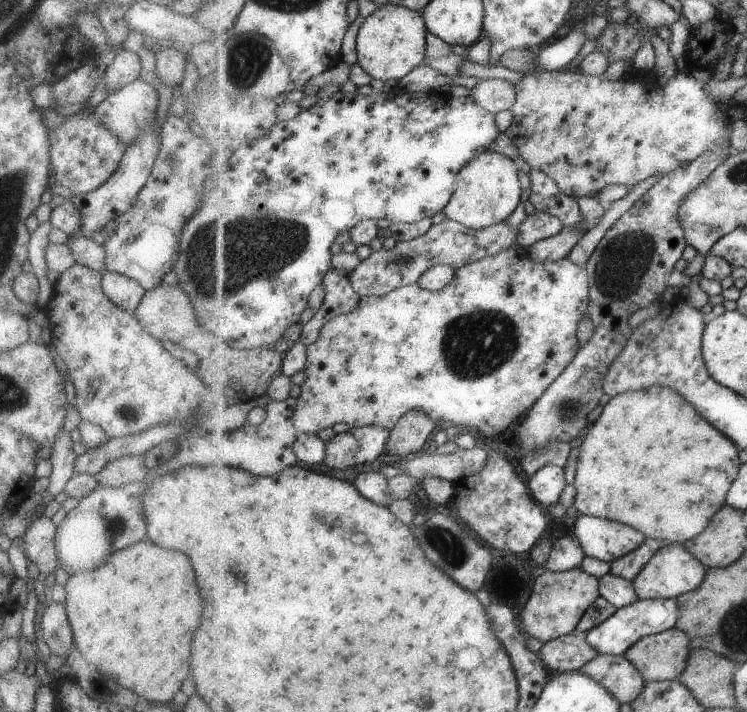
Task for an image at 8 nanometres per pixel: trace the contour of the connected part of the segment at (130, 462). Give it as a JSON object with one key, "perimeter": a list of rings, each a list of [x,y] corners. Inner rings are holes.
{"perimeter":[[[120,456],[116,460],[110,460],[100,473],[96,472],[94,478],[101,486],[120,488],[130,482],[143,480],[148,473],[145,465],[145,456]]]}

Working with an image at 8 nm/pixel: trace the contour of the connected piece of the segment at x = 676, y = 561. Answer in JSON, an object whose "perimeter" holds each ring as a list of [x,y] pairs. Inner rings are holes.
{"perimeter":[[[669,543],[656,554],[655,558],[640,572],[635,586],[642,600],[644,599],[678,599],[680,596],[693,592],[702,586],[707,578],[708,568],[694,554],[691,554],[686,544]]]}

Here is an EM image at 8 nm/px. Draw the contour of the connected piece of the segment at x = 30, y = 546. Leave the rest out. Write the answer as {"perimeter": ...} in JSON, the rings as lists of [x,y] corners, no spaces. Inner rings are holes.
{"perimeter":[[[44,515],[35,518],[24,534],[24,553],[40,573],[50,575],[58,569],[55,535],[57,527]]]}

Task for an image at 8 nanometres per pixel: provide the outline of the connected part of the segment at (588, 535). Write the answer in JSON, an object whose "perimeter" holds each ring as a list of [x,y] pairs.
{"perimeter":[[[590,515],[576,522],[574,534],[588,556],[612,564],[640,549],[649,538],[635,527]]]}

